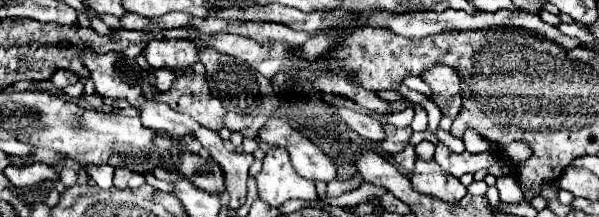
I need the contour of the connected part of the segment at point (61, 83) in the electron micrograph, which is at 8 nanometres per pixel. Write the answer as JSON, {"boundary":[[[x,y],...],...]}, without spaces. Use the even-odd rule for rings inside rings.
{"boundary":[[[57,70],[51,76],[50,81],[57,89],[63,89],[70,84],[76,83],[78,78],[69,70]]]}

